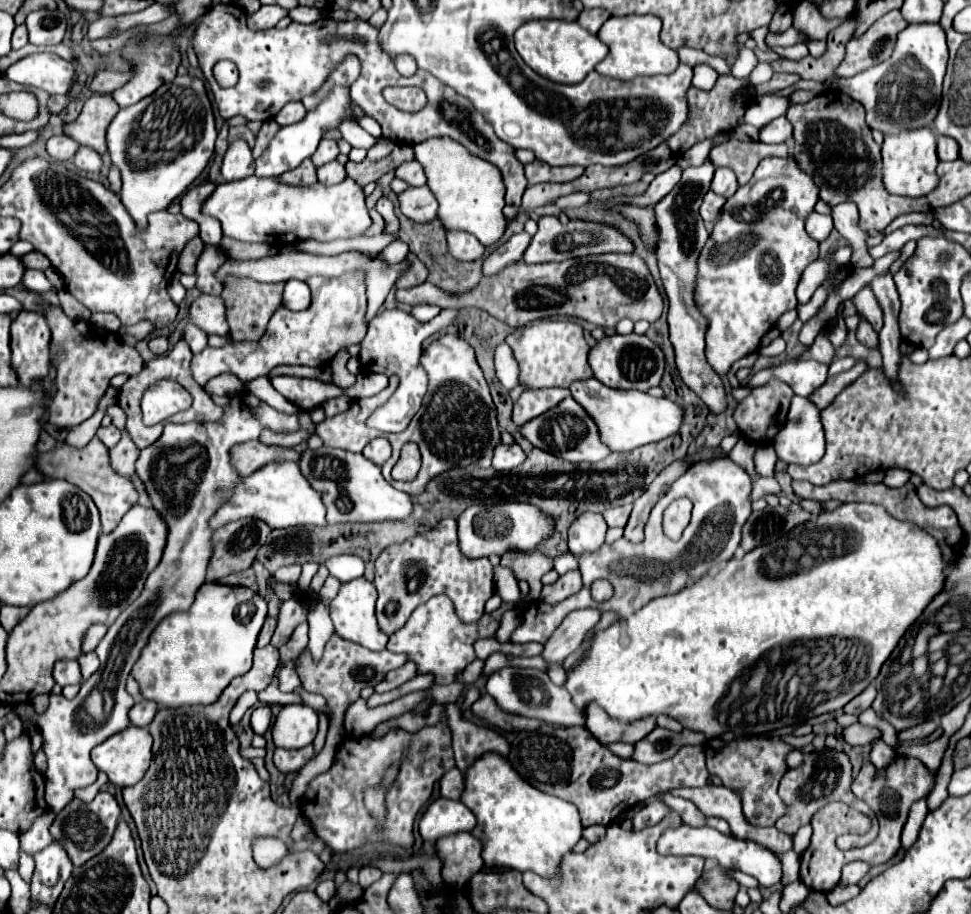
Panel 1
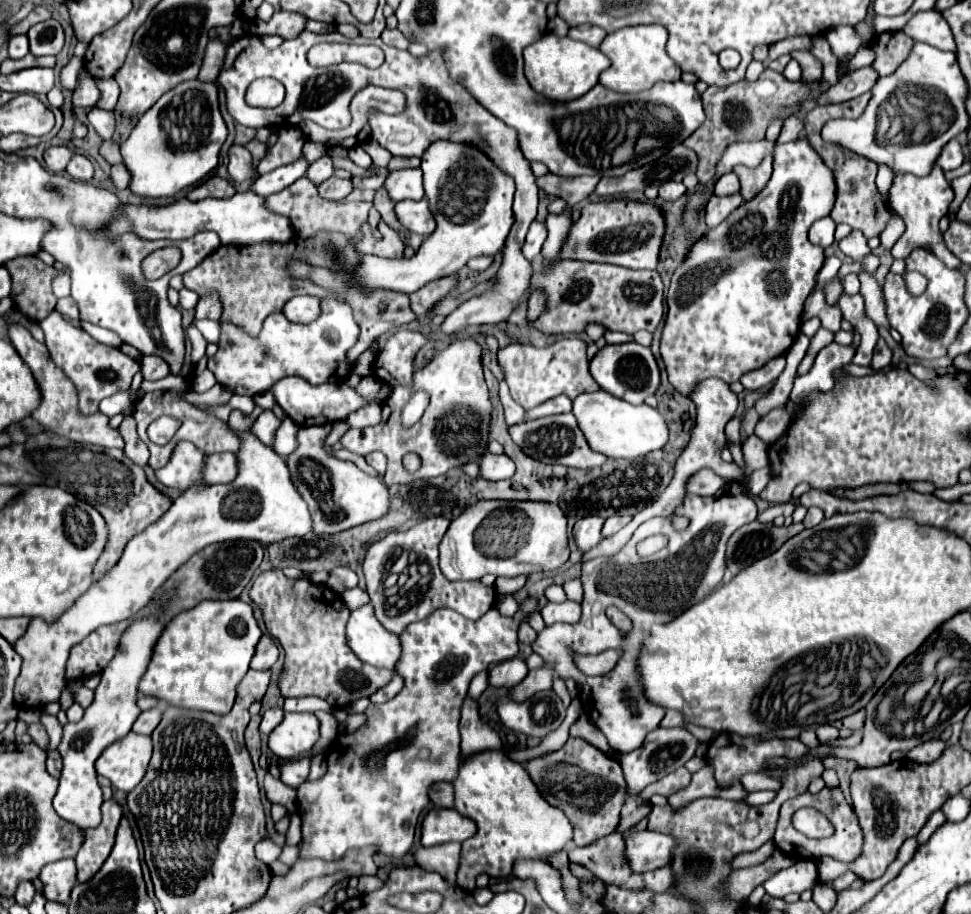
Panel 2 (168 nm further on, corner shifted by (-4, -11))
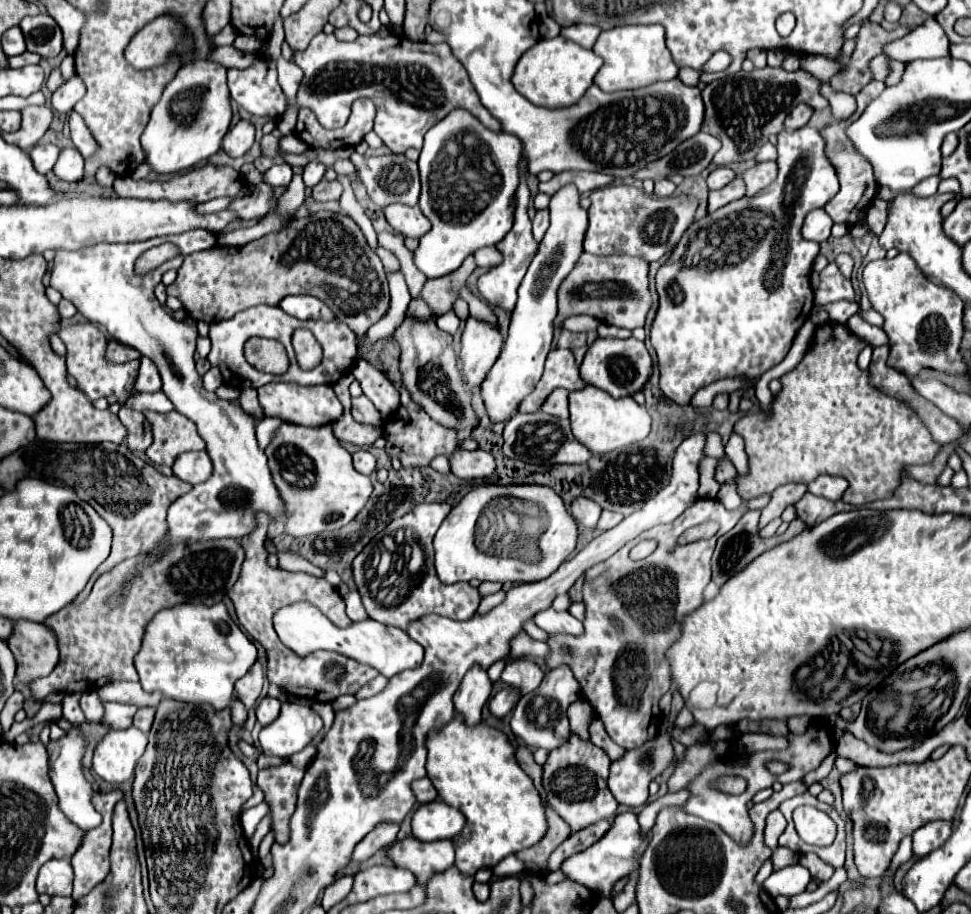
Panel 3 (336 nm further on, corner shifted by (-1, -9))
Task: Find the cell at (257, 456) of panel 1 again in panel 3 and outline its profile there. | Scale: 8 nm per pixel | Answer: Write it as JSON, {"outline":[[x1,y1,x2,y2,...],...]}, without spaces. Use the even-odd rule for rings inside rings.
{"outline":[[183,452,175,464,173,474,189,484,201,484,213,474,213,462,207,452]]}

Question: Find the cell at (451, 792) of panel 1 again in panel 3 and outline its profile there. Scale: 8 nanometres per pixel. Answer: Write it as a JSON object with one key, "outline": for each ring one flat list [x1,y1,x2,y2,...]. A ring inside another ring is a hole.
{"outline":[[429,778,415,780,411,786,413,786,413,792,415,792,415,796,417,796,417,800,419,800,421,804,437,800,437,790,435,790,435,786,431,784,431,780,429,780]]}

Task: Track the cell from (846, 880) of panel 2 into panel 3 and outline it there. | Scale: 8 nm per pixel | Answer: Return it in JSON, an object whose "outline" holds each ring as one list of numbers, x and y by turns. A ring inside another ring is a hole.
{"outline":[[805,854,805,856,801,856,799,864,803,864,817,882,829,880,833,876,833,872,835,872,835,868,831,864,825,864,817,854]]}

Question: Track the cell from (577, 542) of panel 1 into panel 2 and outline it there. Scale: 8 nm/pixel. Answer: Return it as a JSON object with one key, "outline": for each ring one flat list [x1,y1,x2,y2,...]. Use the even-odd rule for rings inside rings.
{"outline":[[586,516,574,524,574,538,582,552,590,550,590,546,596,546,596,542,602,540,602,524,604,520,600,516]]}

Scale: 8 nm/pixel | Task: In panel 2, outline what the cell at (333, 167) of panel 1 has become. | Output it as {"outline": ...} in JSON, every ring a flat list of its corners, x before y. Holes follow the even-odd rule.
{"outline":[[332,176,332,178,328,178,326,182,322,182,322,184,318,186,318,192,320,192,320,196,326,198,326,200,340,202,340,200,344,200,344,198,352,192,352,182]]}

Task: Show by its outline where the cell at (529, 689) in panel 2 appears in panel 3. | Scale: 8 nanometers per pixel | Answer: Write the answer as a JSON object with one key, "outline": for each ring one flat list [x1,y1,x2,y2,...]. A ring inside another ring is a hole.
{"outline":[[501,690,501,692,497,692,491,700,489,700,489,710,495,714,495,716,499,716,499,718,503,718,505,714,509,714,511,712,511,708,517,704,517,700,521,698,521,692,519,690]]}

